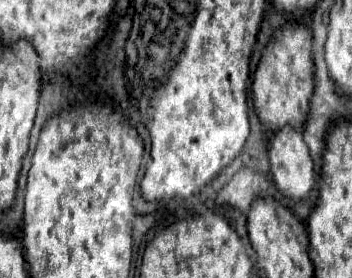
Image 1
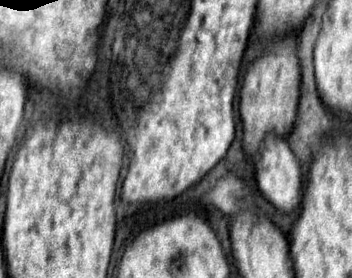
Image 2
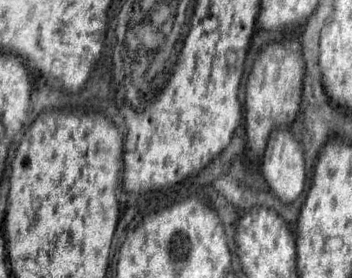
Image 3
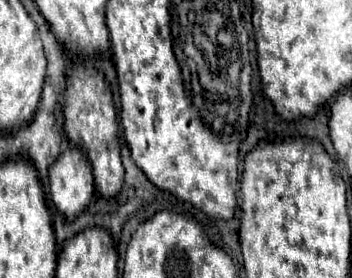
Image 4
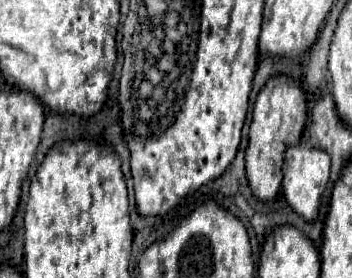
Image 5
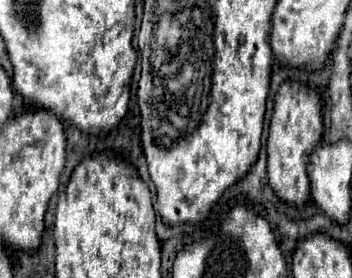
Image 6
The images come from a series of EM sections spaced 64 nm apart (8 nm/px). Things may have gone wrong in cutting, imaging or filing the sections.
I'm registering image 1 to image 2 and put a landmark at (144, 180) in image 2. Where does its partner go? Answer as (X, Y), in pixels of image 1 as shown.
(161, 180)

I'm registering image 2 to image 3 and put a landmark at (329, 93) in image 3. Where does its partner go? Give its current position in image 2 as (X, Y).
(325, 104)

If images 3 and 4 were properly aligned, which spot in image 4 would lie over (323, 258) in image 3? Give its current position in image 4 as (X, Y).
(31, 270)

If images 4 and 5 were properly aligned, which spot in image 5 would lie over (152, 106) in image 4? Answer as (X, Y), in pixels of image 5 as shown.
(219, 99)

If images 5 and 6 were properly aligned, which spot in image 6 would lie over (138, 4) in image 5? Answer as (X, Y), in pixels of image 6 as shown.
(151, 11)

